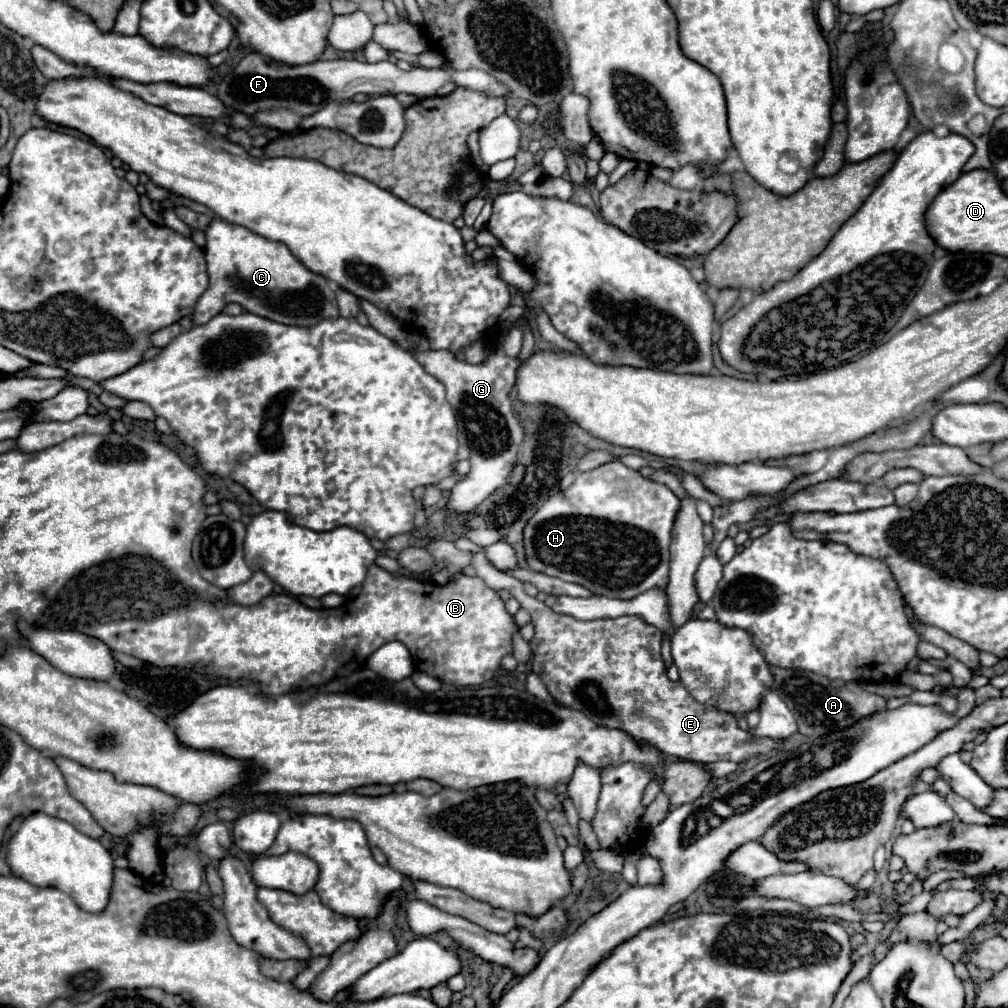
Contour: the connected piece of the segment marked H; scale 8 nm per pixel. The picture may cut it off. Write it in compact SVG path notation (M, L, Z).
M608 462L590 472L578 474L568 490L552 496L552 500L546 500L544 508L532 516L524 528L526 562L536 572L580 584L598 596L632 600L652 588L664 590L668 584L670 564L668 548L678 512L680 498L666 484L652 482L638 470L620 462Z

